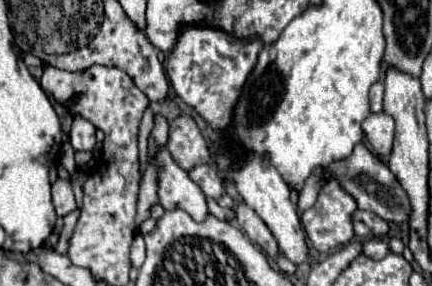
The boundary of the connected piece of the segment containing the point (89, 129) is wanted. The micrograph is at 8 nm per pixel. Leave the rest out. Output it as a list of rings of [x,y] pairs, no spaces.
[[[74,114],[70,142],[72,142],[74,150],[92,150],[96,146],[96,126],[92,122],[88,122],[86,118]]]

